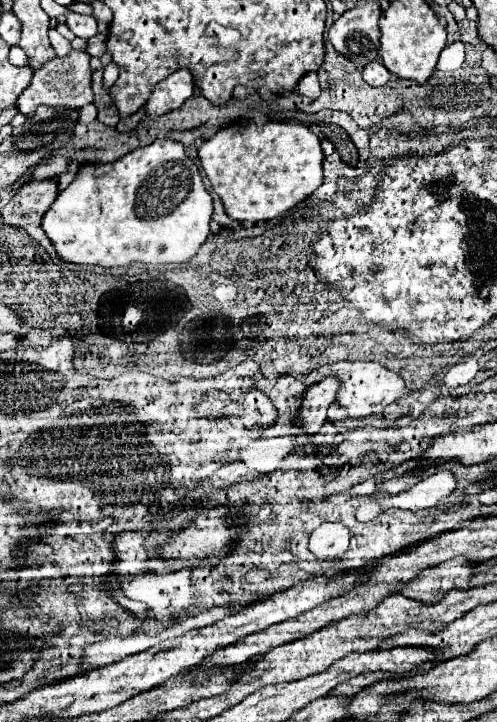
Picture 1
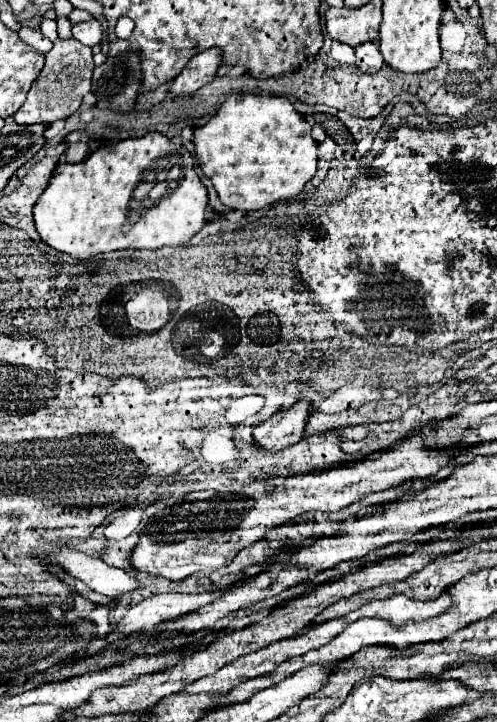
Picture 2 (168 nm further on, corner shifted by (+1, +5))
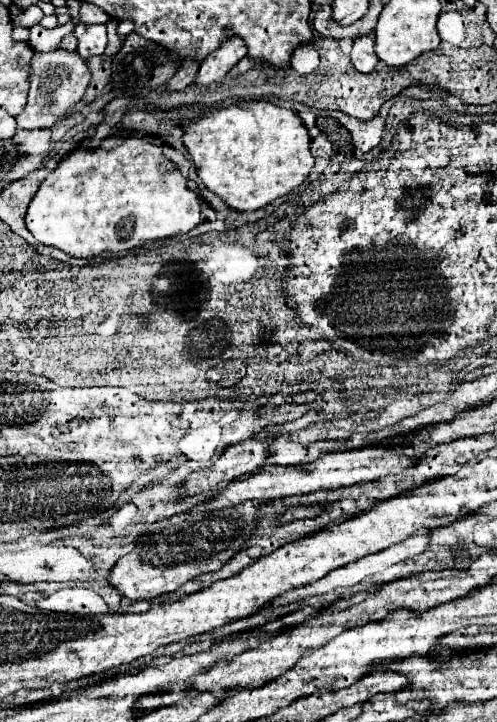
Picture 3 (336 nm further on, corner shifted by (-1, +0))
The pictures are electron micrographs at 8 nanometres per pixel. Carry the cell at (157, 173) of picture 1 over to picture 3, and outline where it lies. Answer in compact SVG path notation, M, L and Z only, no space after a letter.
M105 138L97 148L81 146L73 150L59 166L39 184L33 200L29 202L25 224L29 232L45 246L59 248L77 258L97 256L101 252L123 252L143 246L151 240L161 240L185 234L201 222L199 196L187 186L187 178L169 162L161 146L147 138Z

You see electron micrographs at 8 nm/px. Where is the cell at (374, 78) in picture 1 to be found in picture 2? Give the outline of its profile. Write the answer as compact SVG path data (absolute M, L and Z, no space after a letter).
M363 43L355 47L355 55L357 55L357 67L363 73L377 73L385 63L375 43Z

